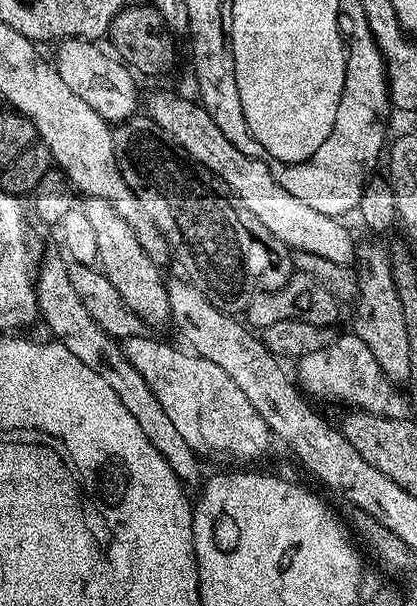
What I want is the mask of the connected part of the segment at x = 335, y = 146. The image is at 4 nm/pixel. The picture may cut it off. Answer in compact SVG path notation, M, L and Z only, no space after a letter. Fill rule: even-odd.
M372 32L366 34L362 50L366 50L362 58L370 62L370 74L366 74L366 78L370 78L370 86L374 86L370 94L362 94L362 98L366 98L366 106L362 106L362 102L350 102L350 98L346 98L346 102L340 102L342 130L334 129L332 132L334 138L328 138L328 142L314 154L314 160L310 158L304 164L282 164L272 158L265 158L262 161L268 164L272 176L276 176L281 186L288 188L288 192L296 196L296 200L316 208L316 212L324 212L324 216L339 220L345 219L345 214L353 215L357 211L360 196L367 182L377 171L374 169L377 166L379 169L384 147L388 142L386 121L390 118L390 110L392 111L392 93L387 79L385 60L374 43ZM338 134L354 134L354 138L338 138Z

